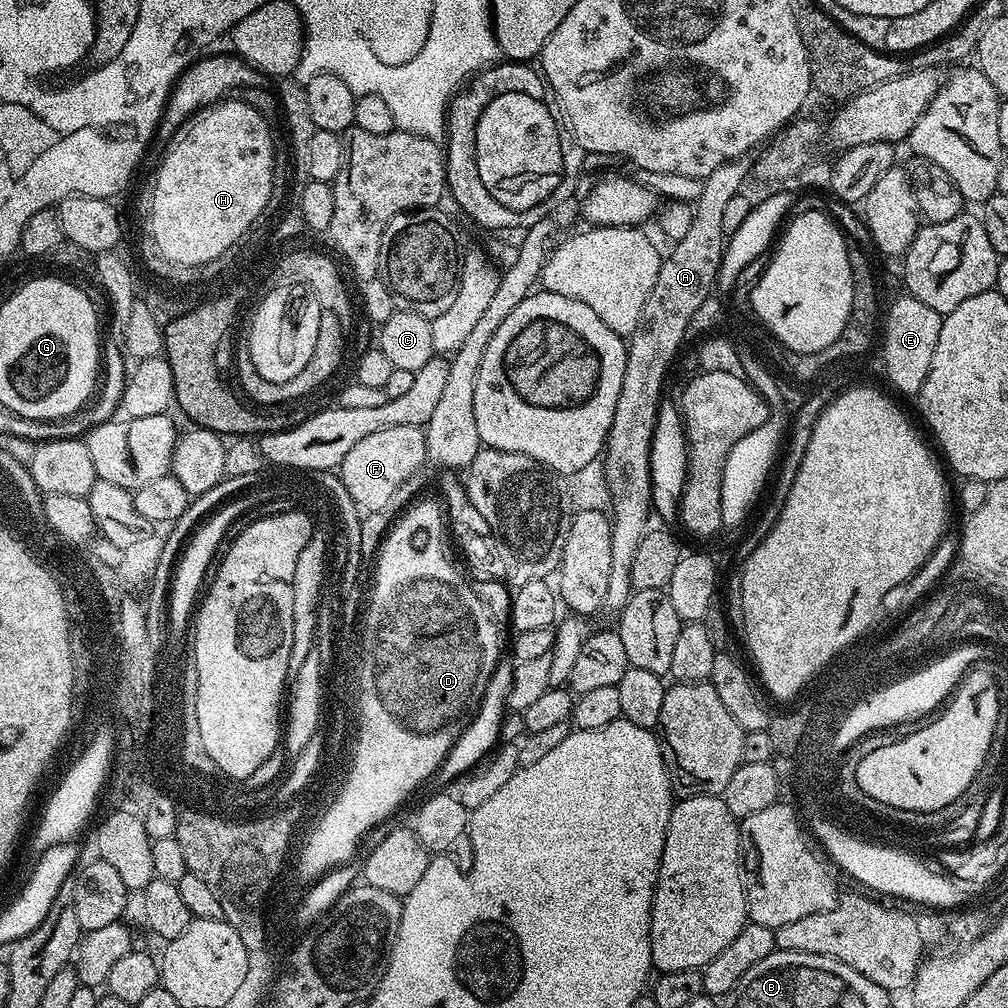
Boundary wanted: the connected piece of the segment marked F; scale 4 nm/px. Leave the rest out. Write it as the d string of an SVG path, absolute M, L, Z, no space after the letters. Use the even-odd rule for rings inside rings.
M390 426L386 430L378 430L378 434L369 434L367 438L362 438L362 442L356 443L341 462L338 475L357 507L367 510L385 505L402 482L406 482L409 476L417 475L416 467L425 463L425 460L423 427Z

